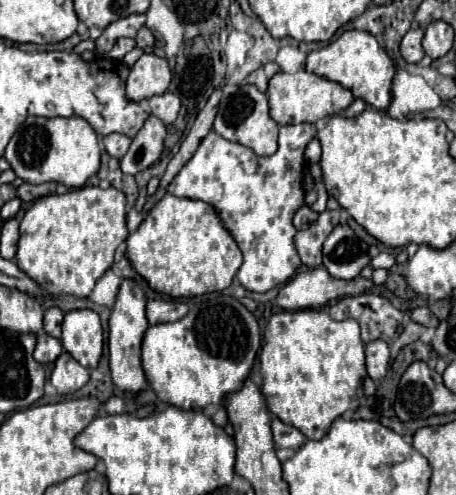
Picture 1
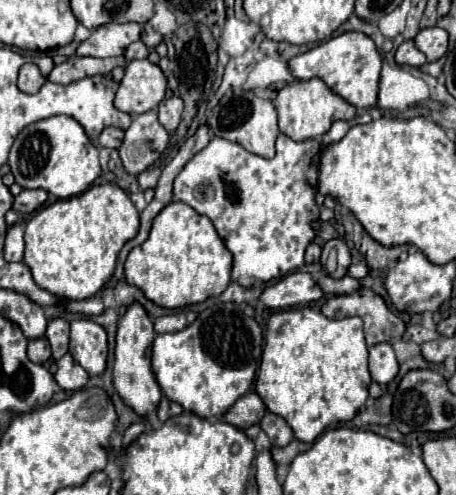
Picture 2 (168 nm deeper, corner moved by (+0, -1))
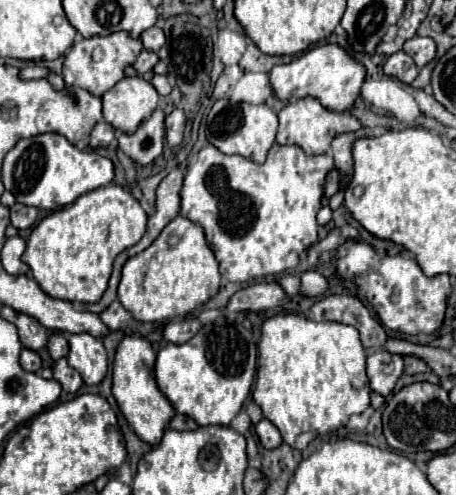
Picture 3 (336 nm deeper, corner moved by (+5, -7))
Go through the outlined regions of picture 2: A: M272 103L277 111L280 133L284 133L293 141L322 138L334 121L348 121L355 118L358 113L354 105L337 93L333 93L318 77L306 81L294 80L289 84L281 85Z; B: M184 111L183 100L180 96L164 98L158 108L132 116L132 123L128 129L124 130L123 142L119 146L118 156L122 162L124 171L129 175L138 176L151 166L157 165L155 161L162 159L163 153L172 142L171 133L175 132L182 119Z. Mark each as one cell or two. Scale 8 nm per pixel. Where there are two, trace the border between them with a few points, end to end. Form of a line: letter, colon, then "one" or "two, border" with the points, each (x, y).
A: one
B: two, border (156, 109), (158, 122), (170, 133)

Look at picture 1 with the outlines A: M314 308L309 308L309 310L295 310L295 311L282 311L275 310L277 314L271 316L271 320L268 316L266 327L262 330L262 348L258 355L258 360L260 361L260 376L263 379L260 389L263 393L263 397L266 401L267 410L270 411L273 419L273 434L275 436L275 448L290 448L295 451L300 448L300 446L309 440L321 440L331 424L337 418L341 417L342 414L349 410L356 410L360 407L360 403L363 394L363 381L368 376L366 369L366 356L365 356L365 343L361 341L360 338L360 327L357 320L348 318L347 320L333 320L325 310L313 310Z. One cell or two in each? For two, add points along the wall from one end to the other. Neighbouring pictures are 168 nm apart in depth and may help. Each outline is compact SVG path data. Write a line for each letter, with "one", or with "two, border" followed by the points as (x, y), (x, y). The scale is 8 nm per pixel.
A: two, border (273, 416), (293, 425), (306, 438)

